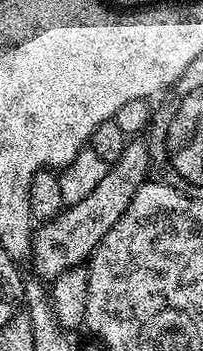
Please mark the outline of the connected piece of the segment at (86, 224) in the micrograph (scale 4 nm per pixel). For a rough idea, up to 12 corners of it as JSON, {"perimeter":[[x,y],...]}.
{"perimeter":[[131,139],[88,198],[39,223],[35,277],[89,261],[152,172]]}

